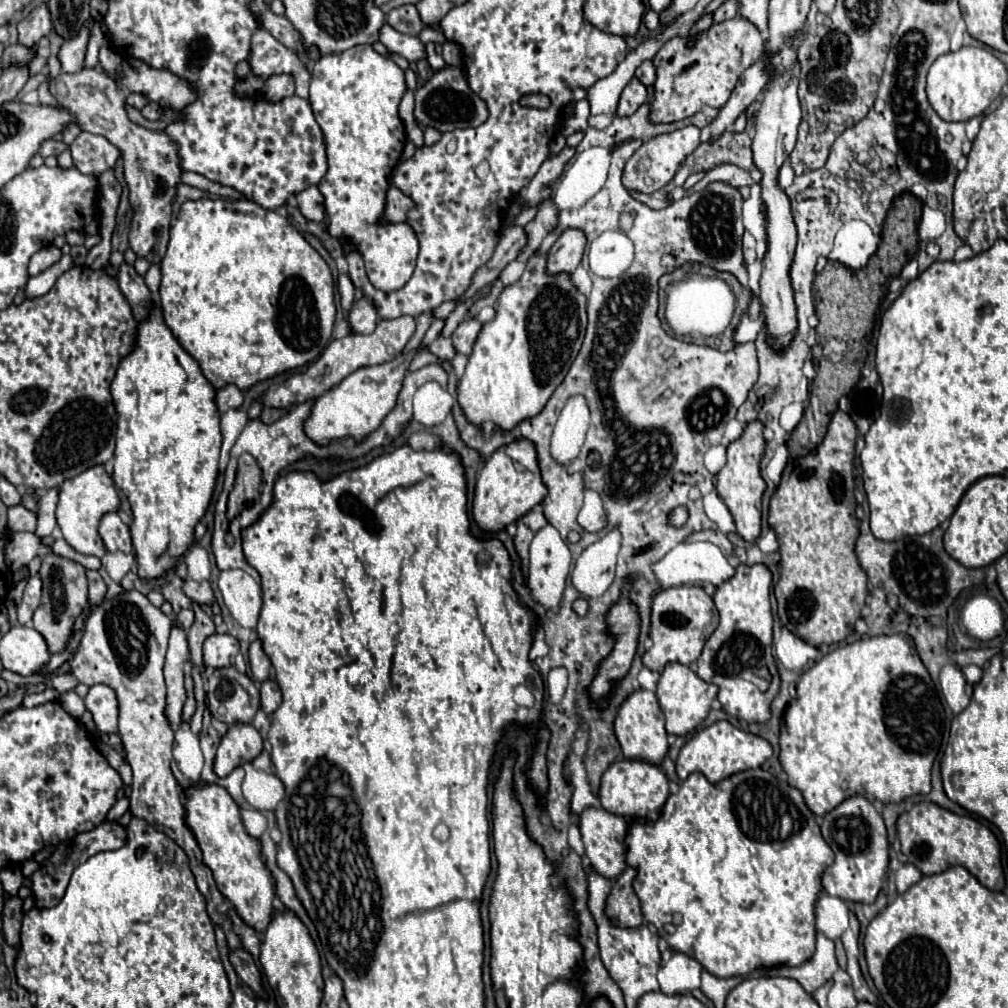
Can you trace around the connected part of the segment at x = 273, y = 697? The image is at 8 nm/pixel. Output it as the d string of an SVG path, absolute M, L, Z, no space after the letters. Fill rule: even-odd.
M271 680L263 682L261 684L261 710L265 714L273 714L279 704L281 704L281 690L277 682L271 682Z

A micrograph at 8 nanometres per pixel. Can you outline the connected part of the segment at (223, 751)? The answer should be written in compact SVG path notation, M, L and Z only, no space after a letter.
M241 722L233 724L225 732L217 748L215 774L227 776L233 768L241 766L243 762L251 762L255 756L259 756L261 750L263 750L263 738L253 724L241 724Z

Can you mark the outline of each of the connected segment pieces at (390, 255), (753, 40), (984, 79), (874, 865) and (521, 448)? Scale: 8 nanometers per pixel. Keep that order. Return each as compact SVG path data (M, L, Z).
M367 44L353 46L341 54L323 56L313 66L313 78L311 78L311 90L309 90L309 102L325 134L327 158L329 158L329 170L319 182L319 190L325 196L329 232L335 238L347 236L353 240L353 244L365 258L365 268L371 284L385 292L399 290L411 278L417 250L419 250L417 236L409 224L381 222L383 208L385 208L385 194L389 190L389 176L405 146L405 128L397 112L405 90L407 86L405 86L403 70L393 60L387 60L385 56L377 54L373 46L367 46Z
M731 18L729 22L713 24L707 32L697 36L693 48L687 48L687 38L669 40L653 58L657 66L657 82L653 86L655 98L651 104L653 122L675 122L699 112L705 104L721 108L743 70L763 56L763 38L747 18Z
M965 46L957 52L939 56L927 74L927 96L933 110L947 122L971 120L983 114L1001 94L1007 84L1007 66L989 50L979 46Z
M863 796L847 798L835 810L825 814L821 822L821 832L825 842L835 852L835 862L823 872L823 890L829 896L871 904L875 902L883 880L887 876L889 866L889 842L887 830L883 824L881 814L873 808L873 804Z
M519 438L511 444L497 448L485 462L475 486L473 518L479 524L479 528L487 532L497 532L509 526L511 522L519 520L523 514L527 514L545 498L545 494L547 486L541 482L537 450L533 442L529 442L527 438Z

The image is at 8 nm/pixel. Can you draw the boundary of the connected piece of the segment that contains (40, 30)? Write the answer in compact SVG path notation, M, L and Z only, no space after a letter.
M41 4L41 6L35 8L23 22L17 24L19 44L23 44L23 46L33 46L33 44L37 44L43 36L47 36L49 30L51 30L49 10L47 10L45 4Z

